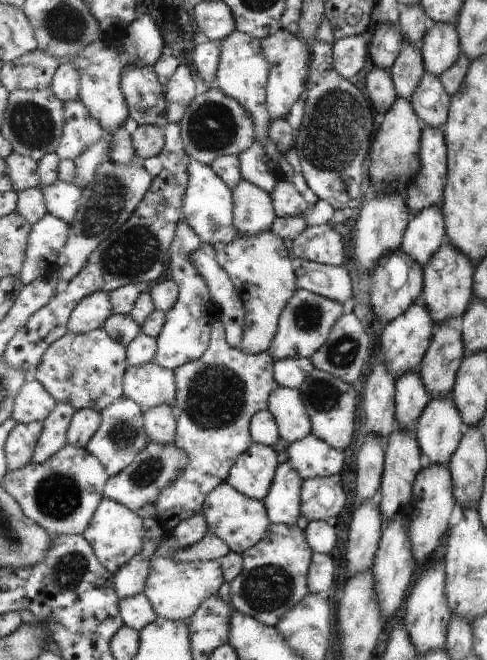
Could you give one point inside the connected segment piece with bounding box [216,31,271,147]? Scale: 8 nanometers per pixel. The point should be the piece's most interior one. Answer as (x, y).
(243, 73)

